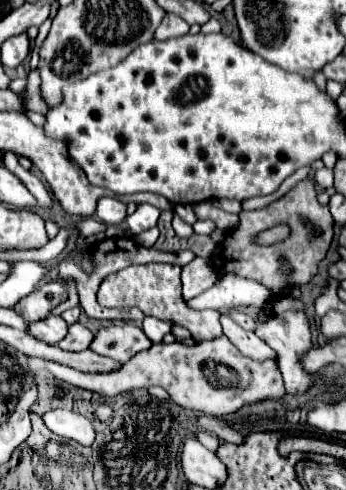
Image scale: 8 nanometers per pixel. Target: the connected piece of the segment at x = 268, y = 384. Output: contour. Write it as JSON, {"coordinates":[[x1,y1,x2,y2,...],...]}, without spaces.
{"coordinates":[[225,335,195,345,157,343,137,353,129,363,121,367,123,371,115,369,109,373,83,373,59,363,47,363,47,369,65,383,87,389,101,397,117,397,119,393,131,389,147,389,151,385,157,385,169,393,169,399,173,403,211,417,223,417,247,403,257,403,267,397,281,397,285,393,281,371,275,361,259,363,243,357]]}

